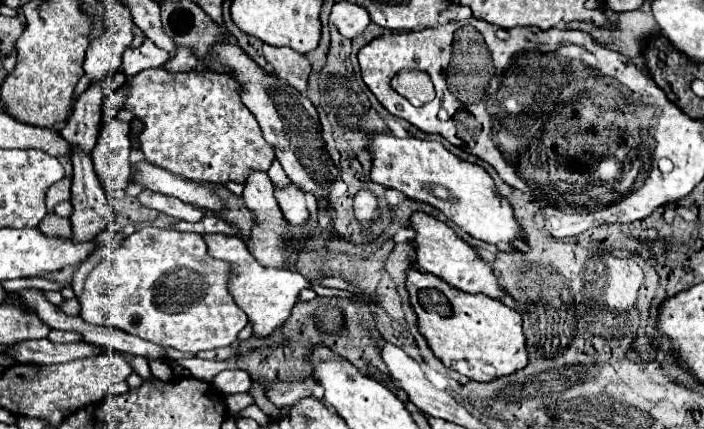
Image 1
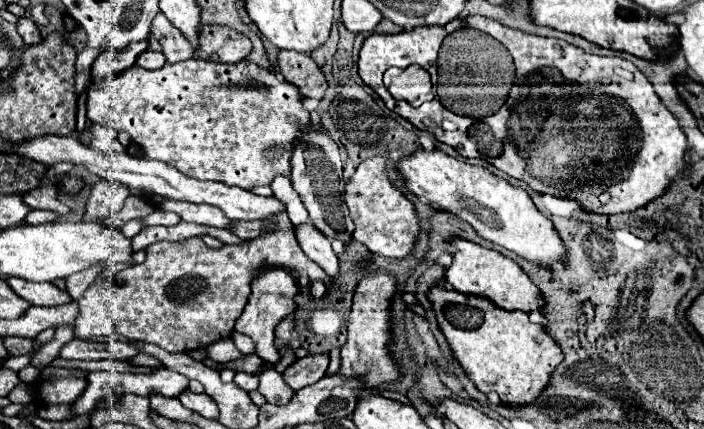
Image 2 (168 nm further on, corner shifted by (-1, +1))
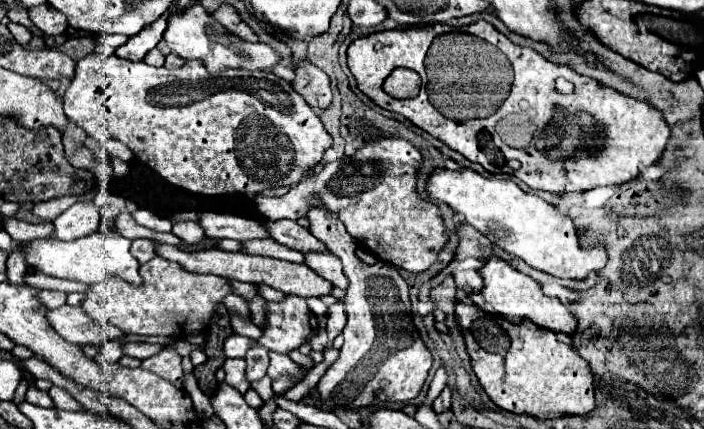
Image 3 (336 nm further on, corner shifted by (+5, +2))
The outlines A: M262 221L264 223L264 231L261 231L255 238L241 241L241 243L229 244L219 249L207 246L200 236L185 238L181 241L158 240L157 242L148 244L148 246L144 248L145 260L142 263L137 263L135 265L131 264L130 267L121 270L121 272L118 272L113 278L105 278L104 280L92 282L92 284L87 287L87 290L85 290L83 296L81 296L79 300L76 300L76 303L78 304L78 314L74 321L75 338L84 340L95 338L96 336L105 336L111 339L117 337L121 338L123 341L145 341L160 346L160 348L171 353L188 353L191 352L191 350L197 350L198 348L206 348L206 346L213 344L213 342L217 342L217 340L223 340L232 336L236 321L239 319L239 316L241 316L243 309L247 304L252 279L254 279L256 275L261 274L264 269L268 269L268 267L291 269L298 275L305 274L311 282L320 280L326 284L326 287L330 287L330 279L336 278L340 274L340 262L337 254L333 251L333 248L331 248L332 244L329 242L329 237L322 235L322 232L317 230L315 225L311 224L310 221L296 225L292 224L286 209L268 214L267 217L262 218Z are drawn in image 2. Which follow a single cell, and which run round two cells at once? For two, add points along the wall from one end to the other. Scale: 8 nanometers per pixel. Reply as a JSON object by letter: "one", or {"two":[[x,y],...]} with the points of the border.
{"A":{"two":[[294,225],[294,236],[300,248],[330,278]]}}

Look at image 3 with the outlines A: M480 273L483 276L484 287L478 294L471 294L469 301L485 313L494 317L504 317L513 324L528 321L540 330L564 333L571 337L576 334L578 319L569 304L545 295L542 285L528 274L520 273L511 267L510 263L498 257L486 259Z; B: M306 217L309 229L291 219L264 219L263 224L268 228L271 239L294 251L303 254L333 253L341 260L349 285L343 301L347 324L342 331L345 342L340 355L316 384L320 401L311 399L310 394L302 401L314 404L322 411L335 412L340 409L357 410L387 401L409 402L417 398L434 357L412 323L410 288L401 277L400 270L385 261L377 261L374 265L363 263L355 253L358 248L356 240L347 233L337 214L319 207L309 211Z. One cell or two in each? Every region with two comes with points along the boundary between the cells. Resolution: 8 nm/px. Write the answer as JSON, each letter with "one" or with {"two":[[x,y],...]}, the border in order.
{"A":"one","B":{"two":[[309,229],[319,239],[329,251]]}}

